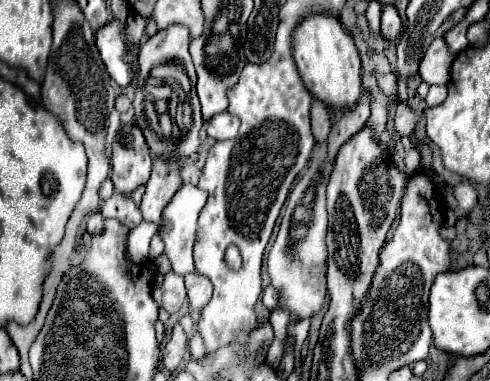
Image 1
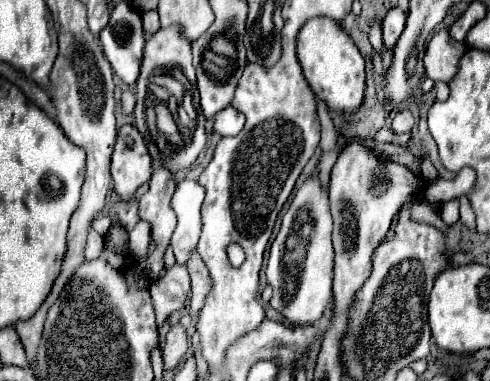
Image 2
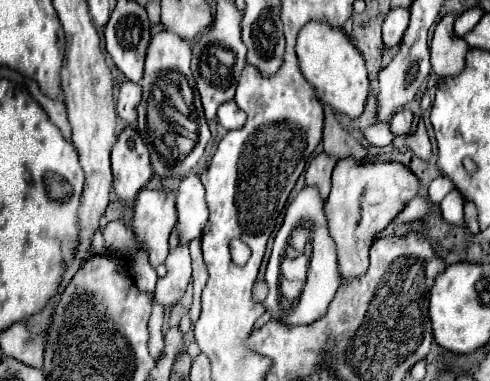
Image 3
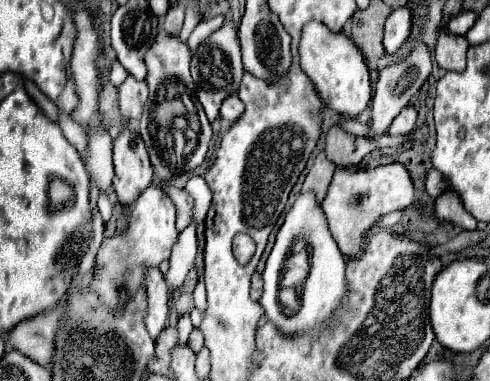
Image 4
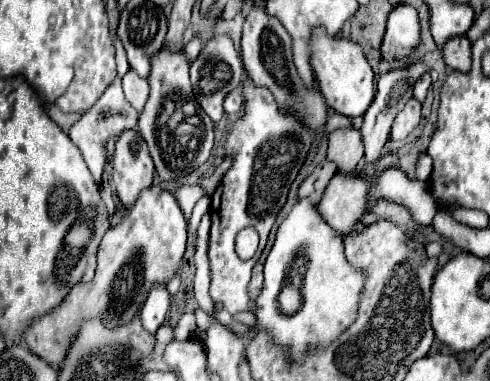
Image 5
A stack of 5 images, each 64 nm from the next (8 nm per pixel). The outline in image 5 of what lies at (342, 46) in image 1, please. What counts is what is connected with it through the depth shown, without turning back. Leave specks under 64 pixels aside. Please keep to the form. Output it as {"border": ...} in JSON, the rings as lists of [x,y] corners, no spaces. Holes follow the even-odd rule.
{"border":[[[322,26],[312,28],[308,48],[312,58],[310,66],[314,72],[314,80],[322,96],[326,98],[326,104],[338,114],[344,114],[348,118],[364,116],[370,102],[374,100],[376,88],[374,88],[374,72],[366,62],[362,48],[356,42],[346,40],[342,36],[328,36]]]}

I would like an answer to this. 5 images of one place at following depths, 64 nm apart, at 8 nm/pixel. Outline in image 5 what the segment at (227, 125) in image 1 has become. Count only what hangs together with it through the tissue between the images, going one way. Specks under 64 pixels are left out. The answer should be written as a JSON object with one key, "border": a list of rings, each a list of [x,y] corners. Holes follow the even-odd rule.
{"border":[[[232,90],[226,100],[224,100],[224,112],[226,114],[236,114],[242,108],[242,92],[240,90]]]}

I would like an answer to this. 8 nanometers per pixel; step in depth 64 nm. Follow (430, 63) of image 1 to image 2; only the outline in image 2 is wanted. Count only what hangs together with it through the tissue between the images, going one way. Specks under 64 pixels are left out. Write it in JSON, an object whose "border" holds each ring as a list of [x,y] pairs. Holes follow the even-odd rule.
{"border":[[[440,30],[434,34],[426,48],[424,56],[424,70],[426,78],[434,82],[450,82],[452,76],[456,74],[456,64],[460,56],[464,54],[466,46],[456,44],[450,36],[448,30]]]}

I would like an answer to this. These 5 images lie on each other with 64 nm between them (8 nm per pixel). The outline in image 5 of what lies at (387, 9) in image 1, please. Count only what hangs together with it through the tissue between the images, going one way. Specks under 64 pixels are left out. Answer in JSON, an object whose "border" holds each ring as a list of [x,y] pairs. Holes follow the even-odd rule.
{"border":[[[400,4],[388,14],[386,34],[382,40],[382,60],[392,62],[396,58],[406,58],[410,50],[414,50],[420,42],[420,24],[418,12],[408,6]]]}

